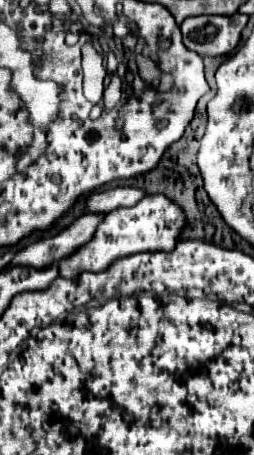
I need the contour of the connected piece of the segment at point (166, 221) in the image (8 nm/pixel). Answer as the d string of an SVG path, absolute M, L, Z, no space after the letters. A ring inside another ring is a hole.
M156 193L156 195L146 195L142 201L138 201L134 207L120 207L112 213L106 215L106 219L102 221L102 227L96 231L94 239L82 247L82 251L78 251L78 269L70 267L70 263L62 263L60 267L60 277L64 279L70 279L70 281L76 281L80 277L82 271L90 271L90 269L98 269L100 263L100 257L106 259L108 255L108 267L110 263L122 257L128 257L128 255L134 255L134 253L142 253L142 251L172 251L182 235L182 231L188 227L188 219L186 219L186 213L184 209L168 199L166 195L162 193Z

